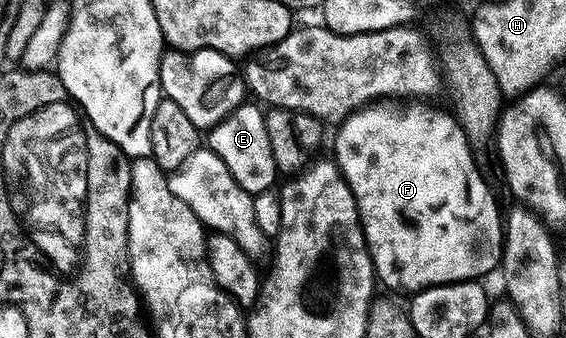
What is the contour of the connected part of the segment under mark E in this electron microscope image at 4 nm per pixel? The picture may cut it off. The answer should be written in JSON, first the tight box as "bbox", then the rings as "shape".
{"bbox":[208,102,280,196],"shape":[[[257,102],[240,104],[227,119],[209,128],[208,149],[216,153],[216,157],[220,157],[224,165],[228,165],[232,177],[236,177],[236,181],[249,195],[255,196],[262,191],[271,190],[275,186],[274,178],[279,178],[280,172],[268,135],[266,111]]]}

